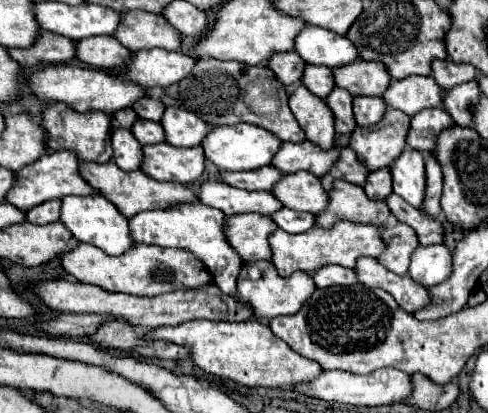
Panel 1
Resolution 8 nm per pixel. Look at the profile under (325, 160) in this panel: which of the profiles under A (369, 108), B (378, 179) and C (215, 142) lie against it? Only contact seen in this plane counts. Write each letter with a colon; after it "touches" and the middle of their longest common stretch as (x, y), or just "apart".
A: apart
B: apart
C: touches (274, 152)

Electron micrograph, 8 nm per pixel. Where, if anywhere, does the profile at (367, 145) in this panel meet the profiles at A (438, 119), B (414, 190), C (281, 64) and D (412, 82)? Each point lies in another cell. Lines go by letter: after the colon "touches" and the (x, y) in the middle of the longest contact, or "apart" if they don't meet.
A: touches (407, 131)
B: touches (398, 156)
C: apart
D: touches (399, 110)

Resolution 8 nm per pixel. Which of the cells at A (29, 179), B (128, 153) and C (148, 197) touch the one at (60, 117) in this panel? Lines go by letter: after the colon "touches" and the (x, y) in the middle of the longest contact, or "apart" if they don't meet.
A: touches (67, 150)
B: touches (109, 143)
C: touches (96, 162)

